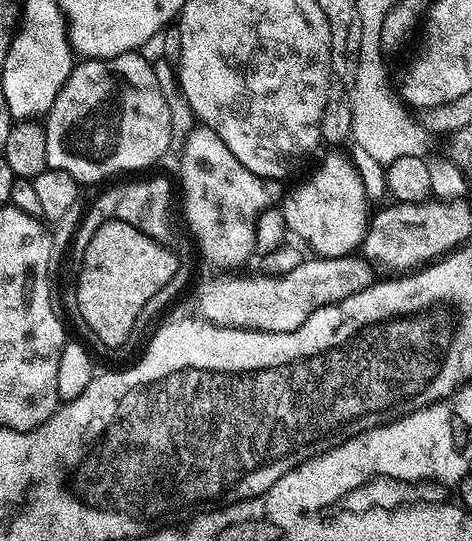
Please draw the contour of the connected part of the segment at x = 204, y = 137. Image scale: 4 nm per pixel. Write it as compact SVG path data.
M197 126L191 131L186 141L187 150L183 154L183 161L179 164L179 180L183 183L183 216L199 243L199 252L215 267L215 270L233 270L237 264L243 264L253 256L255 246L256 217L268 207L267 188L265 180L255 176L237 160L217 138L212 128Z

